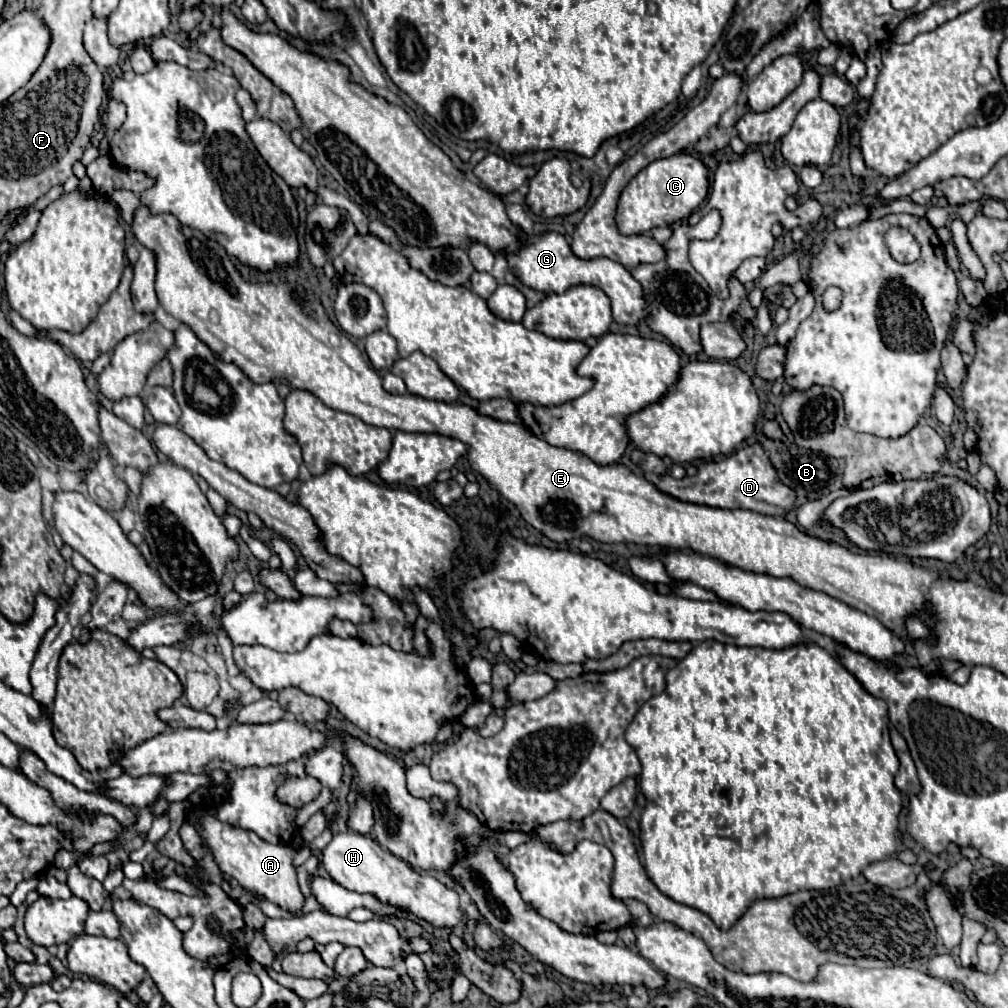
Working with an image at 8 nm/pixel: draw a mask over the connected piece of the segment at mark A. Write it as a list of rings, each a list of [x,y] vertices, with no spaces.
[[[202,810],[202,814],[198,816],[196,828],[202,836],[204,846],[212,852],[212,858],[218,864],[220,872],[232,876],[234,880],[238,880],[240,886],[244,886],[256,894],[262,894],[266,900],[278,904],[284,910],[298,912],[302,908],[304,896],[300,892],[300,886],[296,880],[296,870],[292,866],[292,856],[296,854],[296,850],[290,850],[288,846],[282,846],[282,844],[270,844],[270,842],[258,838],[258,834],[252,830],[224,824],[218,818],[214,818],[212,814],[208,814],[206,810]]]

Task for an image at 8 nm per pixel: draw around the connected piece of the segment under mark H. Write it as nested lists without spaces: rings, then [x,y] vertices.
[[[338,832],[332,836],[330,844],[322,850],[322,864],[334,882],[344,886],[346,890],[374,894],[382,898],[382,902],[390,902],[392,906],[402,906],[404,910],[416,914],[418,918],[442,928],[464,928],[466,916],[460,910],[460,898],[454,890],[446,888],[432,876],[422,876],[414,872],[406,862],[392,856],[388,850],[382,850],[378,842],[370,836],[354,834],[354,832]]]

